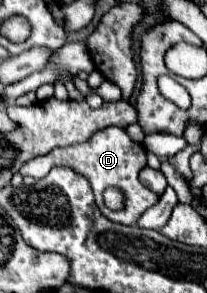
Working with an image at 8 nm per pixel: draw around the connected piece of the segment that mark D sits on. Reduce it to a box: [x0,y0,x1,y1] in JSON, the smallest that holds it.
[20,128,158,224]

